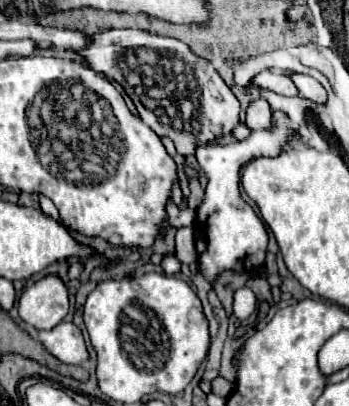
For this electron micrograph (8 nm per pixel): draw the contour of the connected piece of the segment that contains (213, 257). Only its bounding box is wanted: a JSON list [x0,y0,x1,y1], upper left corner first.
[195,111,297,285]

